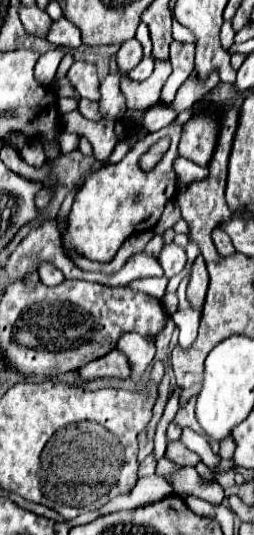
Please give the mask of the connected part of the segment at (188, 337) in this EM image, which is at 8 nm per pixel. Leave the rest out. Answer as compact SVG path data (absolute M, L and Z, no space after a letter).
M194 308L188 310L178 310L176 314L172 314L174 324L178 326L179 337L178 344L183 348L189 348L194 342L196 334L198 334L198 324L200 324L200 312Z

